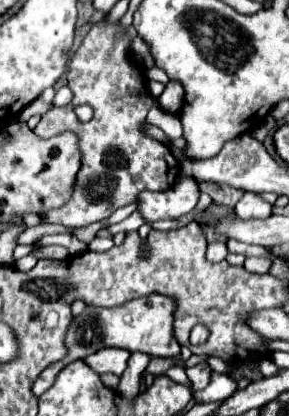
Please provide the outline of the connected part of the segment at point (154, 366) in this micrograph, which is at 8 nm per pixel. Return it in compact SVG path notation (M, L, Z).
M154 357L153 359L151 359L148 367L144 371L142 379L147 373L151 373L152 375L165 374L169 368L176 366L178 362L179 358L170 359L170 358Z

